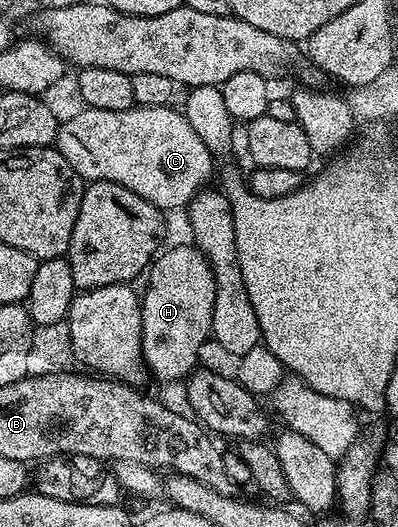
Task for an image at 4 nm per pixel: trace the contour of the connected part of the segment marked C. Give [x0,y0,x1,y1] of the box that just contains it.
[56,106,215,211]

